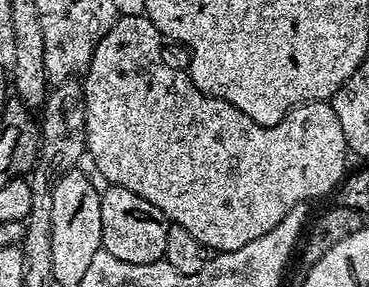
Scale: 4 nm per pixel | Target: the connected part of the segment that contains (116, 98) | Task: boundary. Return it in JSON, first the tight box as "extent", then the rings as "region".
{"extent":[83,16,350,253],"region":[[[118,16],[117,22],[111,27],[107,35],[101,37],[93,56],[88,58],[87,68],[83,73],[83,88],[85,91],[85,114],[87,115],[87,127],[85,128],[85,143],[88,156],[93,156],[97,169],[106,177],[109,185],[127,187],[129,191],[135,191],[147,203],[159,207],[163,215],[174,225],[183,227],[199,239],[210,251],[217,253],[230,253],[239,251],[247,243],[259,239],[259,235],[267,235],[271,227],[278,225],[296,205],[313,203],[316,197],[325,197],[334,192],[347,176],[345,169],[345,157],[350,156],[349,145],[343,135],[343,127],[339,127],[339,119],[335,115],[332,104],[329,101],[308,101],[297,109],[291,110],[287,116],[274,125],[260,125],[255,123],[239,107],[227,103],[218,97],[211,97],[208,93],[199,91],[193,85],[188,72],[184,68],[176,69],[171,62],[165,61],[165,49],[161,32],[151,23],[148,17],[123,17]]]}

